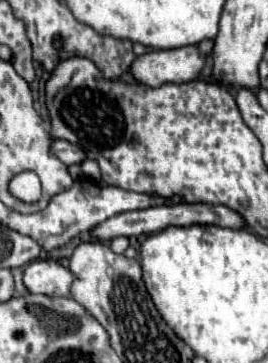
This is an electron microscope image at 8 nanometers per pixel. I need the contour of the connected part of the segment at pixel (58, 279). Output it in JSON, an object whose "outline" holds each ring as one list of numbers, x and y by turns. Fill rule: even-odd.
{"outline":[[55,259,31,261,23,273,23,285,29,293,41,293,49,297,69,297,69,285,73,273,61,267]]}

